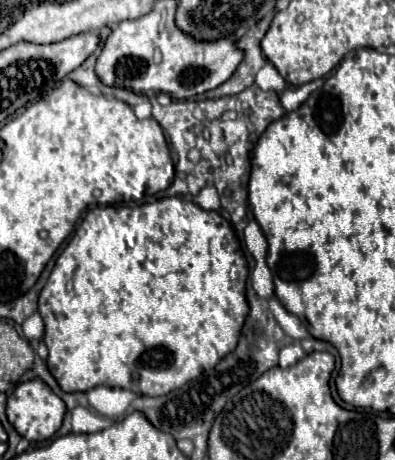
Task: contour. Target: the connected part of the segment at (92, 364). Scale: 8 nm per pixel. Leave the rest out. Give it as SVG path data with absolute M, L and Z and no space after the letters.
M164 197L134 209L132 207L94 207L86 213L84 221L74 231L74 237L70 239L62 255L56 259L52 275L48 277L48 283L44 285L38 299L38 311L44 319L42 341L48 347L48 359L46 359L48 371L54 375L60 389L64 391L88 391L96 385L108 385L108 387L128 389L132 393L146 395L146 397L158 397L158 395L170 393L172 389L178 389L180 385L196 379L204 369L216 365L224 355L236 349L240 329L248 315L245 295L247 278L248 265L230 223L220 213L204 211L186 197Z

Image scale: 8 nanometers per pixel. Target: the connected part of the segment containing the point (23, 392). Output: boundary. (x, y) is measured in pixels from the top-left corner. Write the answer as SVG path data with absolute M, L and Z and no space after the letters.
M30 379L30 381L20 383L14 389L14 393L8 397L8 403L6 403L8 421L28 441L44 441L48 437L52 437L60 429L64 413L66 413L64 401L58 395L54 395L48 389L48 385L44 385L44 381L40 381L40 379Z

